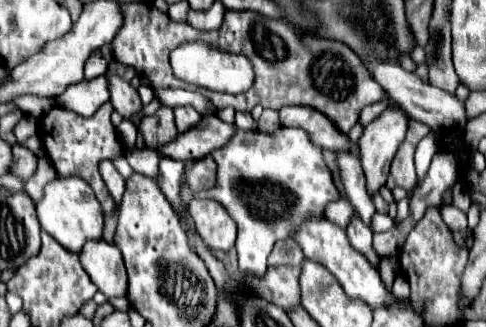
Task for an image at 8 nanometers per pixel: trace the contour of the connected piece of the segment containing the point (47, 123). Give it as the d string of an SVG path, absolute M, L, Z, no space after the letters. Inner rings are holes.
M105 102L95 116L91 118L83 118L67 108L59 108L53 106L45 116L41 116L39 120L39 136L41 142L45 146L45 152L49 156L49 160L53 162L53 168L57 170L57 174L67 174L67 176L81 176L85 182L91 184L91 188L97 194L97 200L103 208L103 214L109 216L115 208L113 198L109 196L109 190L105 188L105 182L101 180L99 174L99 162L101 160L115 160L117 156L125 154L123 142L117 136L115 126L111 124L111 112L113 106L109 102Z

